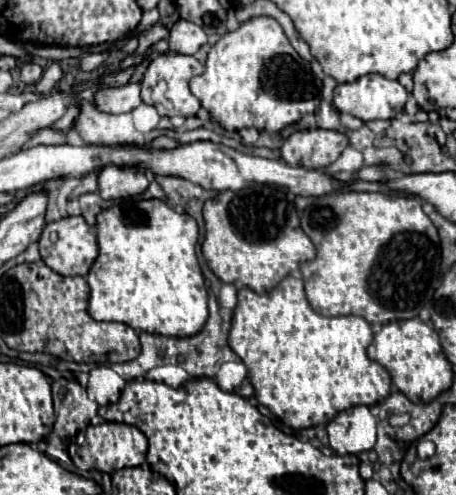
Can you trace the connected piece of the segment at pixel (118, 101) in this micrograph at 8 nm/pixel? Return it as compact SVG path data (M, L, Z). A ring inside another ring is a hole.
M129 82L123 87L107 87L95 93L93 103L105 113L129 113L143 103L140 92L140 83Z

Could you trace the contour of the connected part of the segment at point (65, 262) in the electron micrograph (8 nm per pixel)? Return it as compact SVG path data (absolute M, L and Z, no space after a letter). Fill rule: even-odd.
M65 217L55 223L47 223L41 239L39 239L39 251L47 267L51 267L59 275L81 275L85 277L97 259L97 239L91 233L89 225L85 223L83 217Z

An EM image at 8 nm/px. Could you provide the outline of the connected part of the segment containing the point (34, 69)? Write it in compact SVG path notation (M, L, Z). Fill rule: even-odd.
M23 63L21 65L21 81L23 83L37 83L43 75L43 69L37 63Z

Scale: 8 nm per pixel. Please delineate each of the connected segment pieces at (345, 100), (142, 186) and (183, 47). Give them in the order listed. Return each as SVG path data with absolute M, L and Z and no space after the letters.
M363 75L353 83L335 87L335 107L365 123L373 119L393 119L403 111L407 97L409 93L399 81L383 75Z
M103 167L99 171L99 193L103 199L133 197L147 189L149 179L137 167Z
M179 19L173 27L171 27L171 35L169 35L169 49L181 55L195 55L203 45L207 43L207 35L205 31L195 25L189 23L185 19Z

